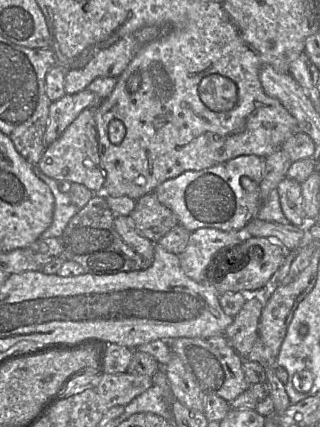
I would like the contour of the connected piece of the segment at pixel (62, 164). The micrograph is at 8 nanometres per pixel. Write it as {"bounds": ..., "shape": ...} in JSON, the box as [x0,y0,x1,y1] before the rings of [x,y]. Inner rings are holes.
{"bounds":[36,109,105,194],"shape":[[[94,109],[83,110],[63,134],[46,147],[36,169],[56,181],[79,183],[95,194],[104,194],[105,174],[100,168]]]}

